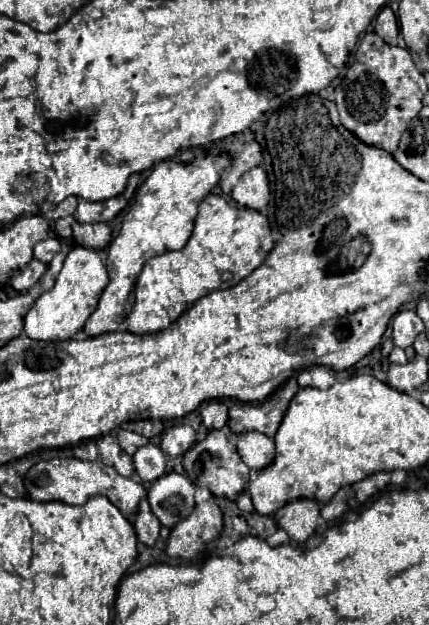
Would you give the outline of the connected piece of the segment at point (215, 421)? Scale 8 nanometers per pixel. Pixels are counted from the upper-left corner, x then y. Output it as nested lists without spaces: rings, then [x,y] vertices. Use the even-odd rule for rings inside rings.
[[[205,403],[201,409],[201,419],[211,429],[221,429],[227,425],[227,409],[221,403]]]

